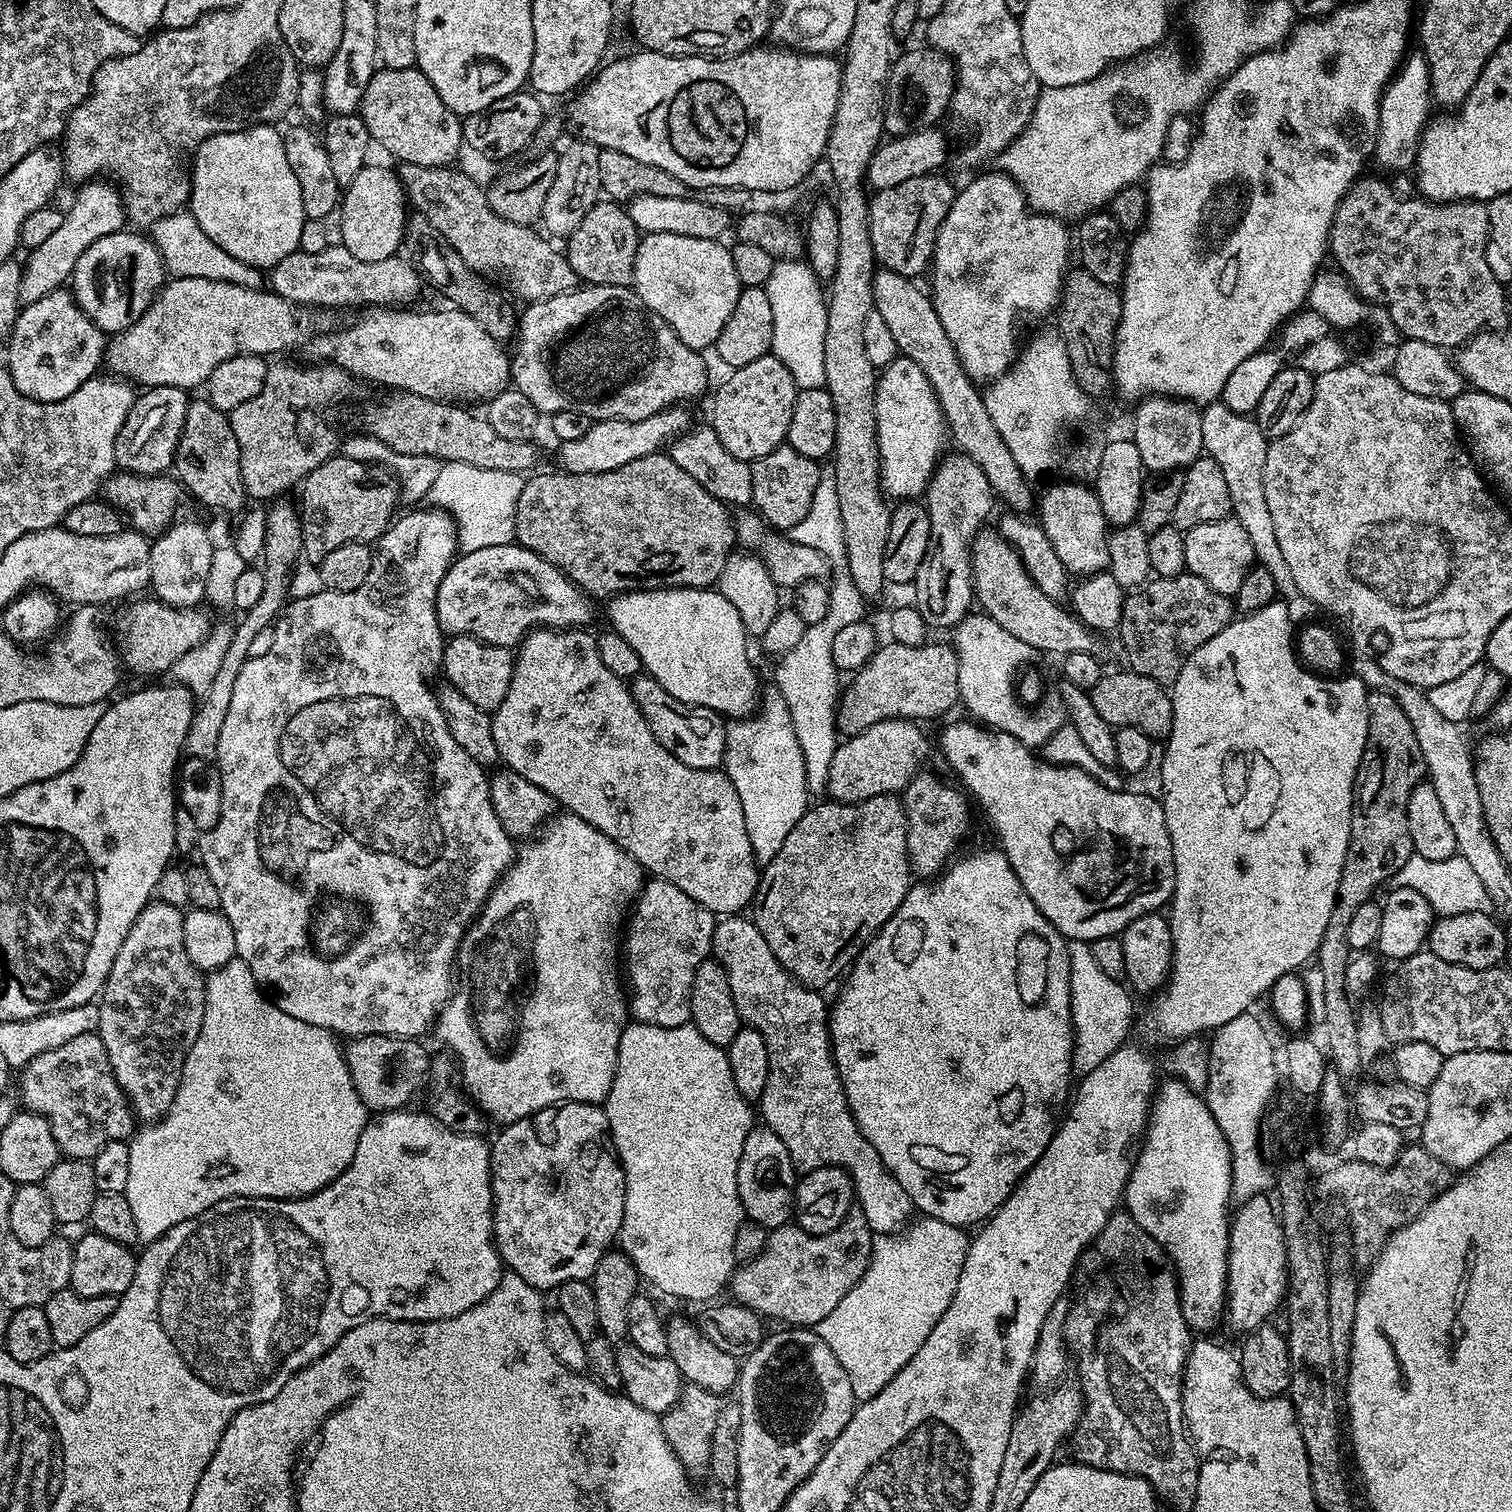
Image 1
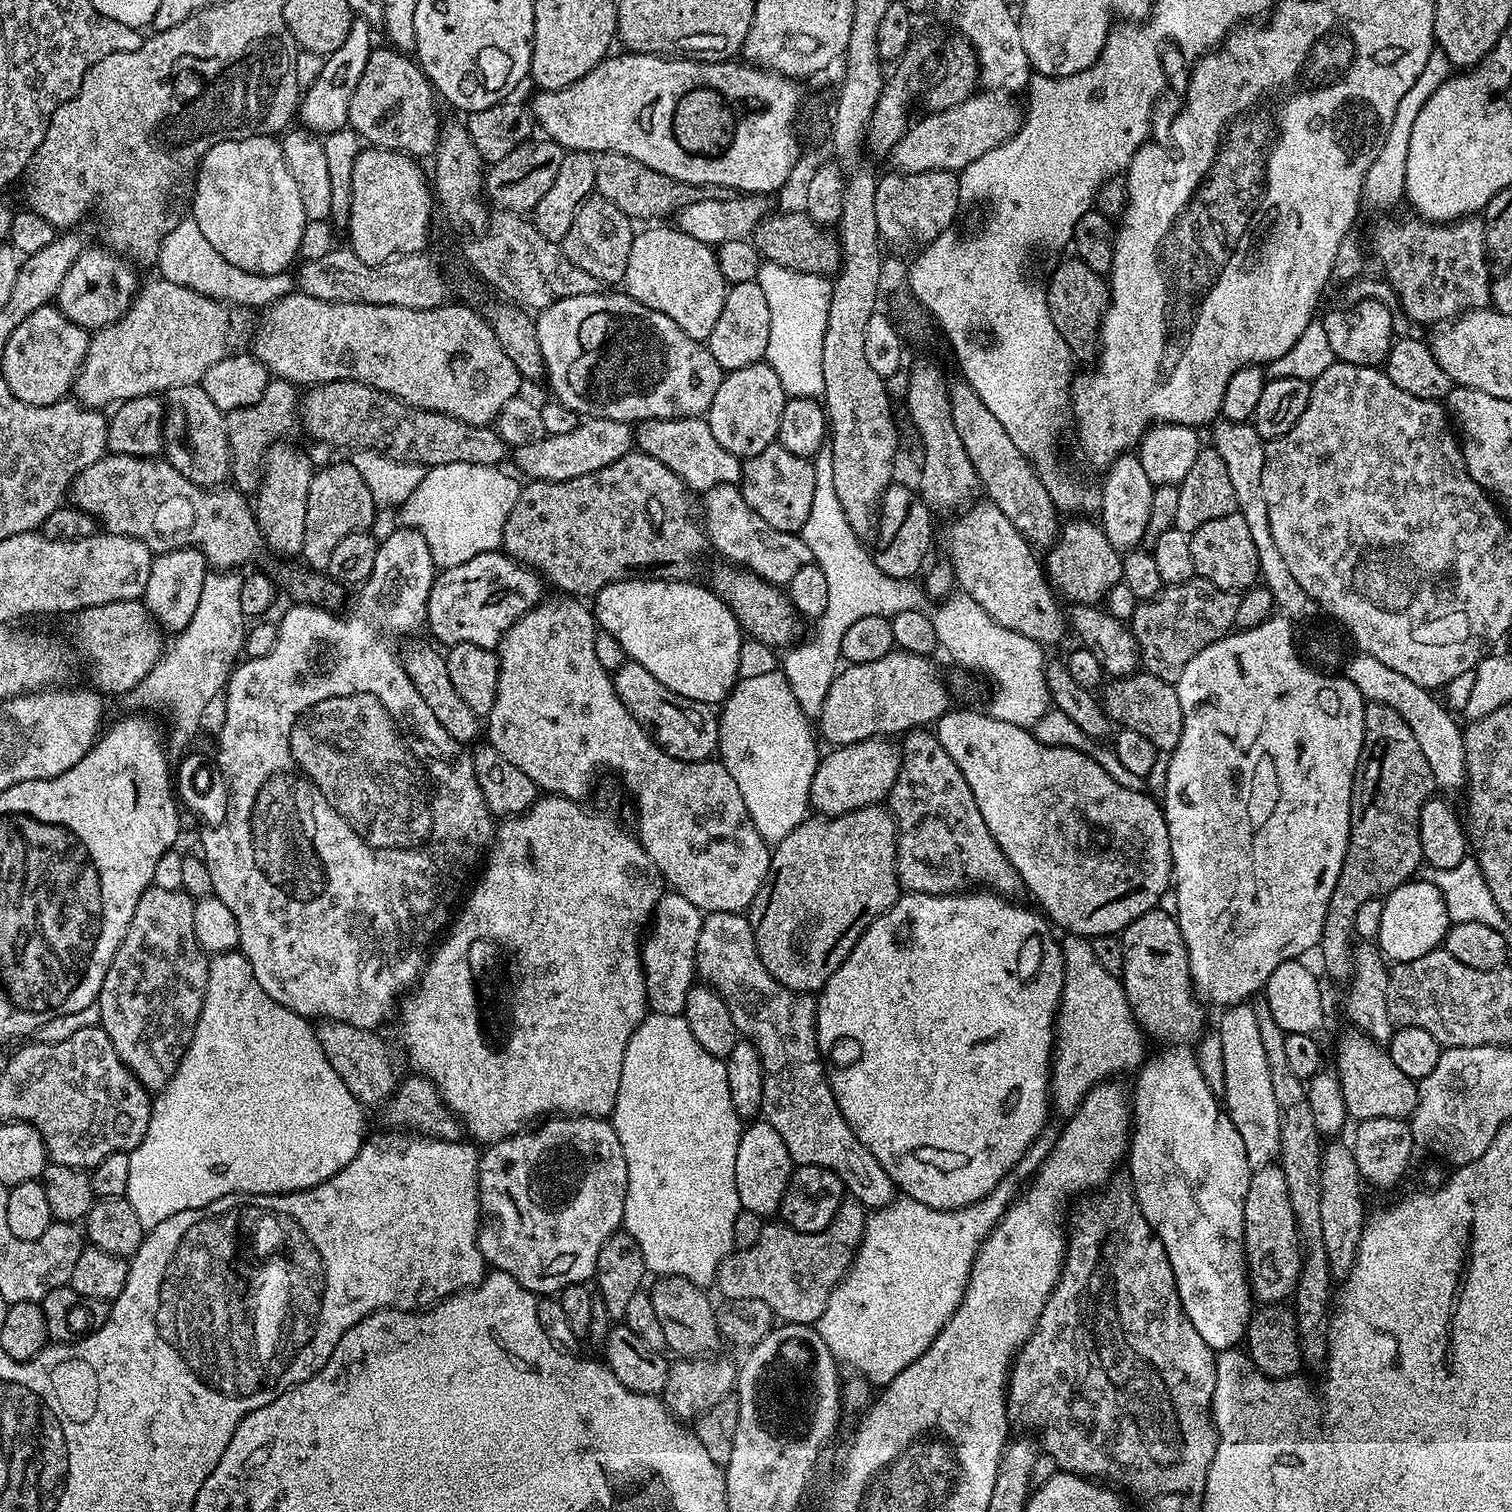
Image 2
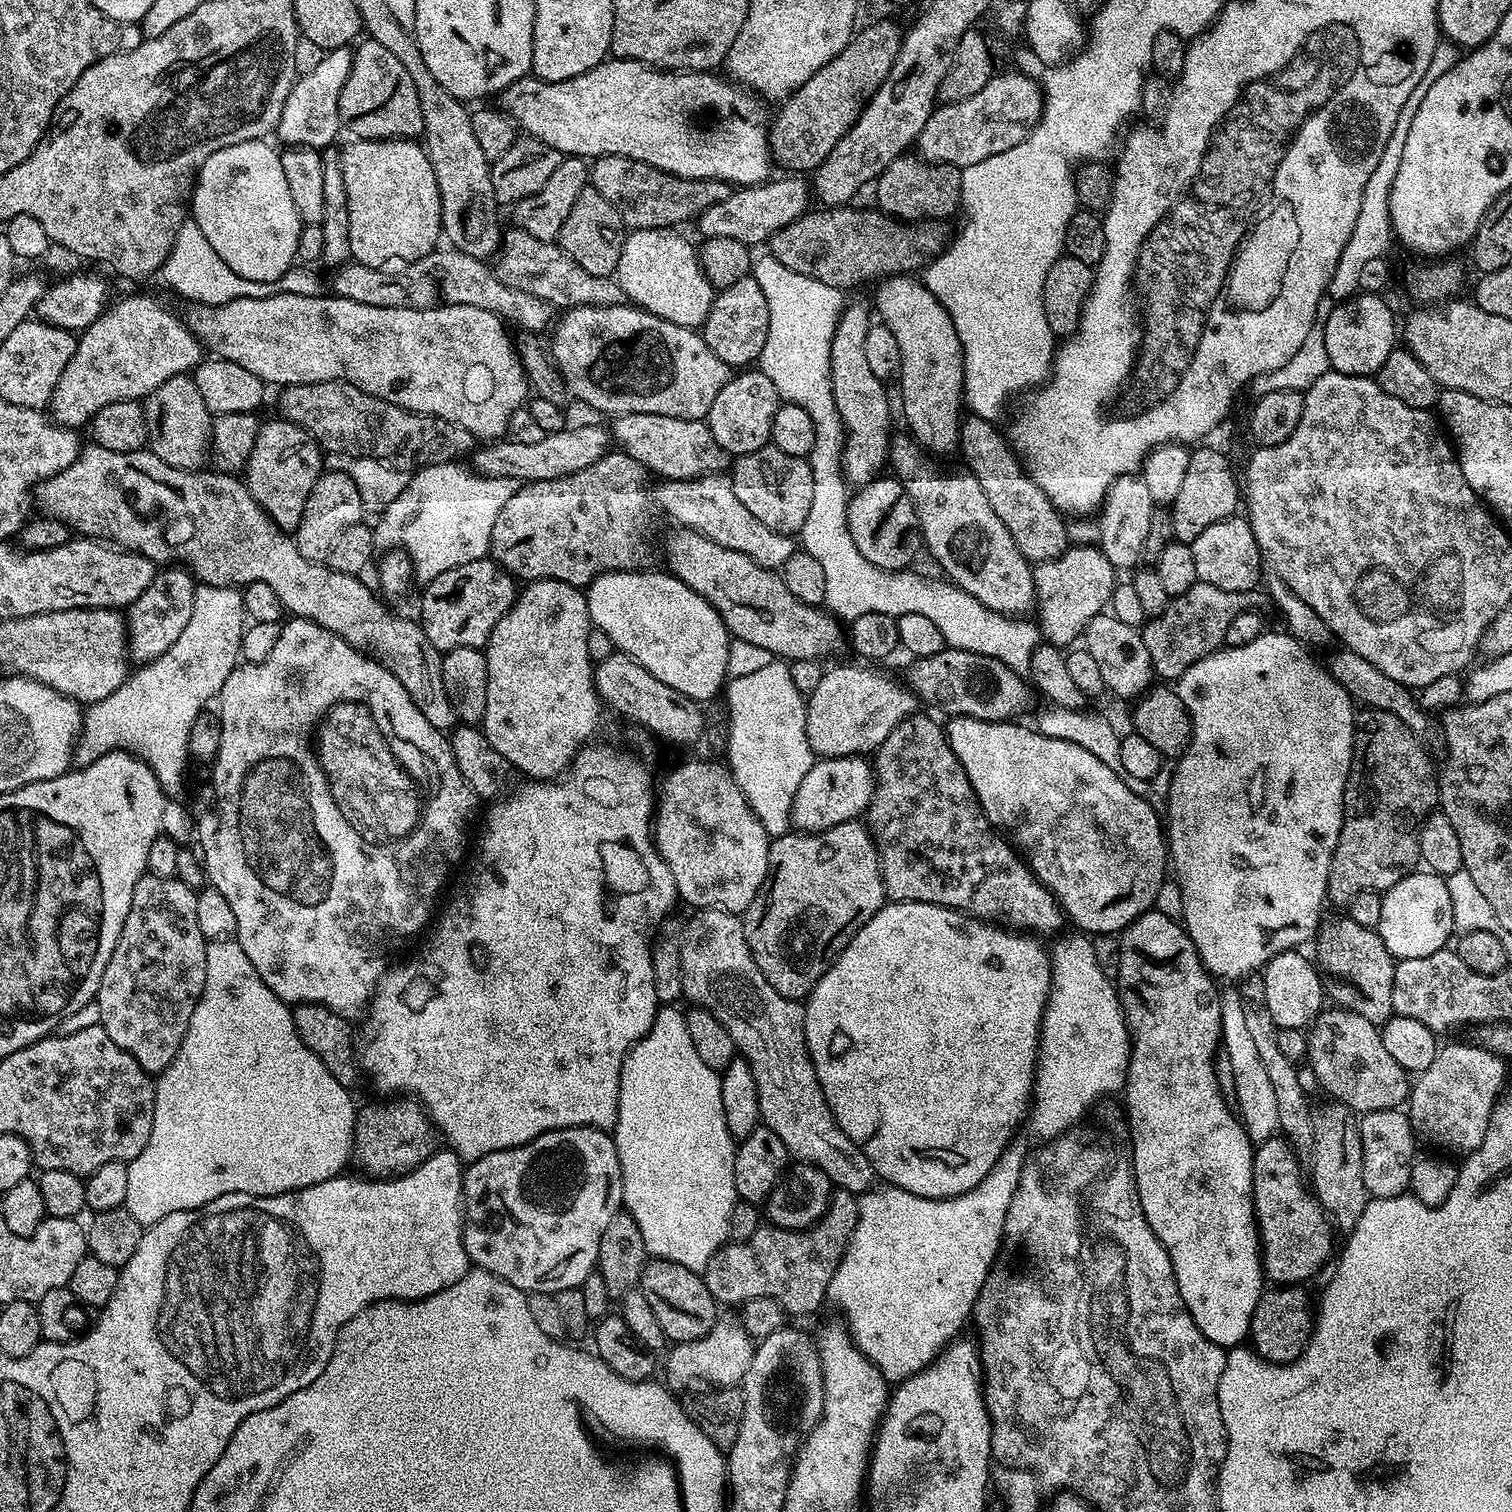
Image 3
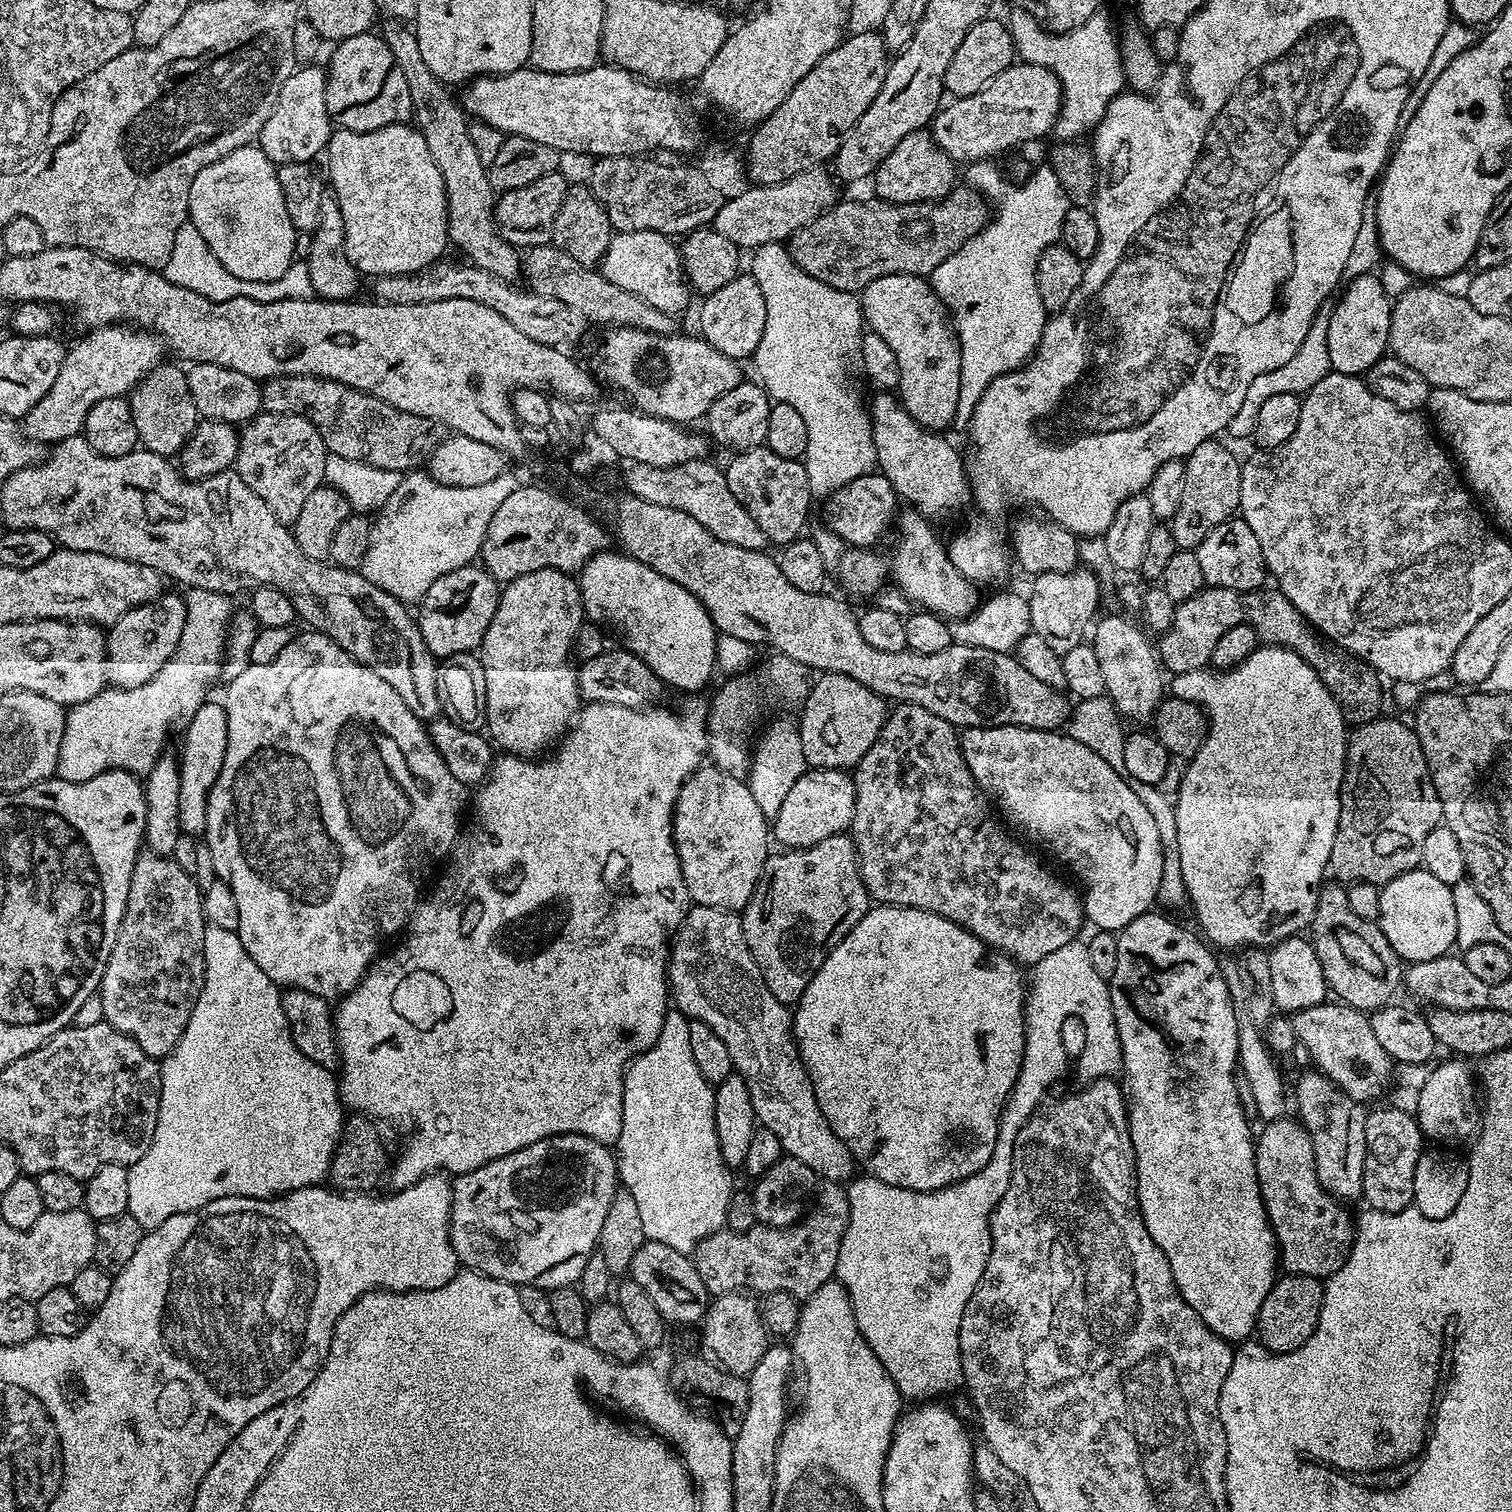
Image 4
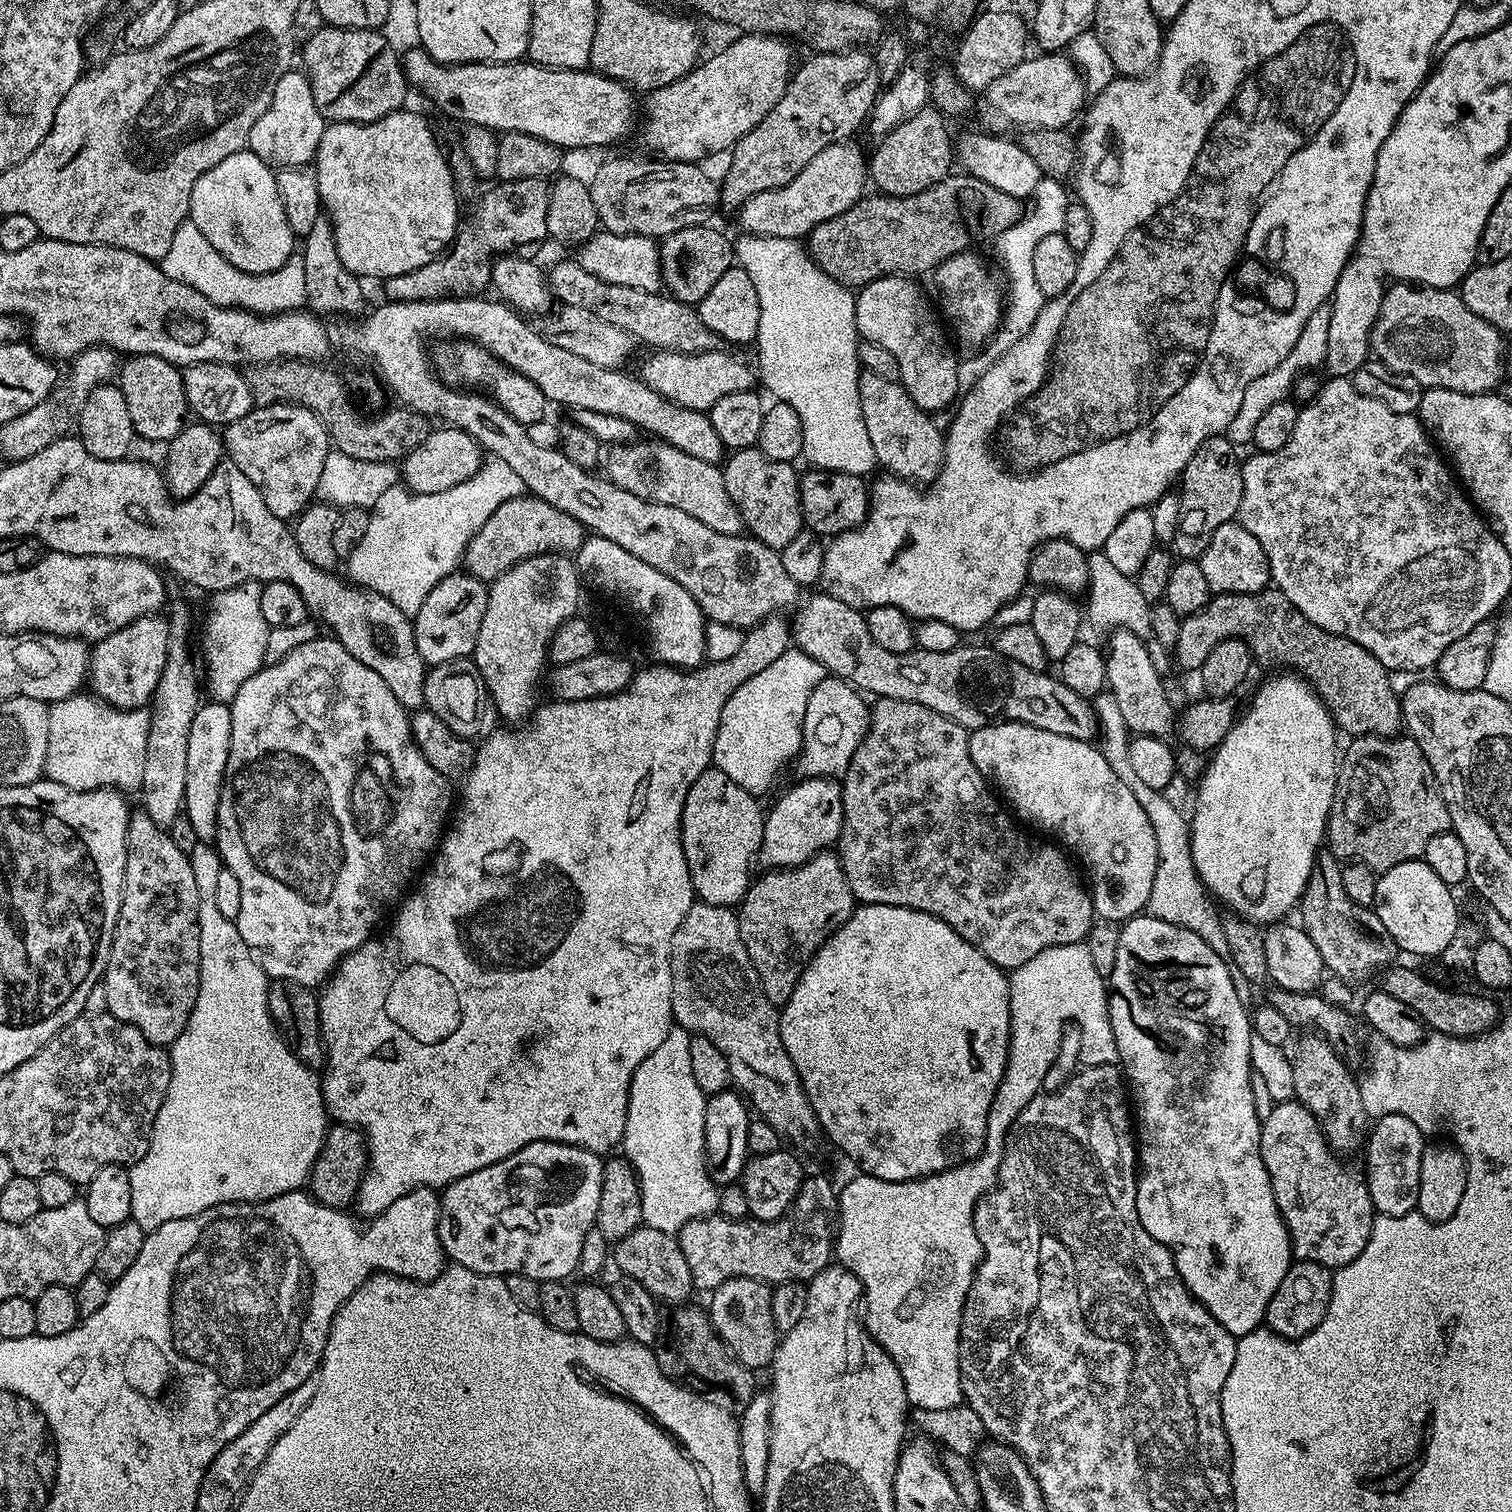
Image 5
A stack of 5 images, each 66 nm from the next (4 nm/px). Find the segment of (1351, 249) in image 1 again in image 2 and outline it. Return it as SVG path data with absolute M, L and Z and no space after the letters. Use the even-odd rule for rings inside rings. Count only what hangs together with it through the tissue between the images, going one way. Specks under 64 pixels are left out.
M1473 214L1465 216L1462 220L1454 220L1451 222L1429 222L1423 218L1411 218L1412 220L1388 220L1392 218L1380 218L1376 225L1372 228L1372 252L1380 259L1380 268L1384 271L1383 279L1394 293L1400 299L1398 305L1399 311L1405 312L1413 323L1419 326L1425 324L1436 324L1432 326L1440 326L1445 322L1451 321L1453 318L1461 316L1463 312L1470 311L1471 308L1489 307L1492 298L1492 280L1488 276L1488 268L1490 269L1490 261L1484 250L1484 221L1479 215Z

